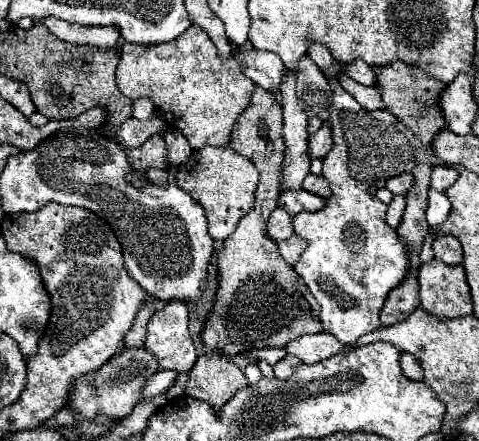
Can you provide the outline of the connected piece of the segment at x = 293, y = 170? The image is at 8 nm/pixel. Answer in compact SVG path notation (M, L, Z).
M287 72L281 84L281 104L283 104L283 138L285 138L285 164L283 164L283 190L299 190L303 178L309 174L307 156L307 116L303 114L295 96L295 74Z

